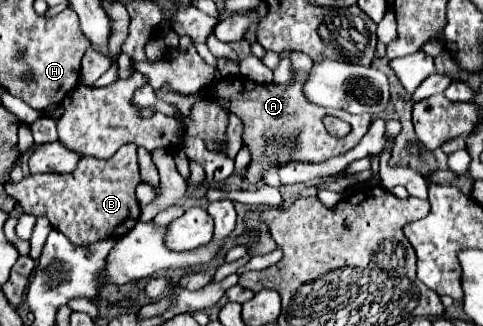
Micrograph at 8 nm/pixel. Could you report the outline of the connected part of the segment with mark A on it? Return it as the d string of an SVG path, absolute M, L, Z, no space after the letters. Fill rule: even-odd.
M291 53L289 59L291 59L291 67L293 67L293 79L289 85L253 83L253 81L245 79L243 75L235 75L235 77L219 79L217 85L213 85L209 89L201 89L187 97L183 97L181 93L175 93L171 87L157 89L155 95L157 95L157 99L161 99L165 103L175 105L183 113L183 117L191 115L191 107L199 99L209 99L209 101L221 105L229 115L235 113L243 121L243 145L251 153L251 163L241 173L241 177L243 177L243 181L257 185L263 181L269 167L281 167L281 165L287 165L293 161L321 163L321 161L327 161L329 157L347 153L361 141L361 137L367 133L367 129L371 125L371 117L365 117L365 115L357 115L357 119L353 119L351 115L341 113L341 111L329 111L329 109L321 109L317 105L309 105L309 101L305 101L305 97L301 97L301 81L305 81L305 73L309 73L309 65L313 65L313 61L309 57L305 57L305 53ZM327 115L337 115L341 119L349 119L349 123L353 125L351 135L345 139L331 137L323 127L323 117L327 117Z

